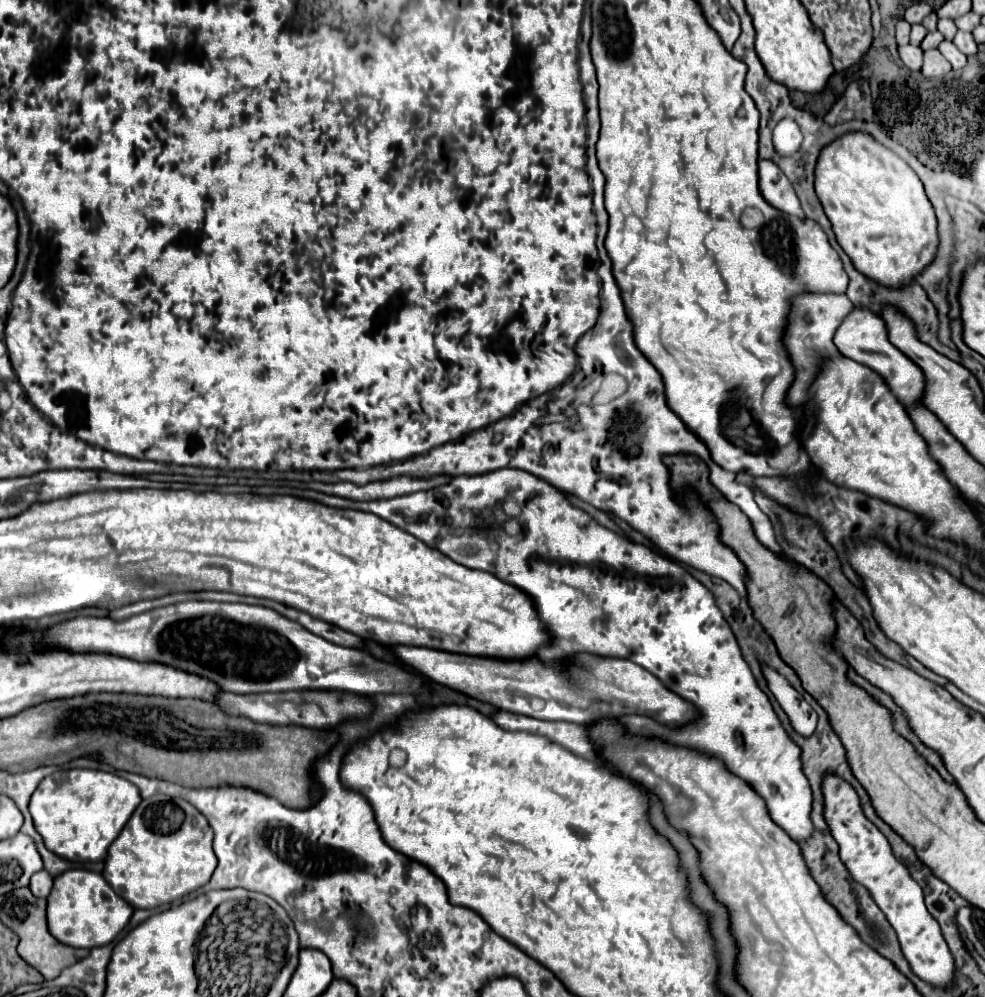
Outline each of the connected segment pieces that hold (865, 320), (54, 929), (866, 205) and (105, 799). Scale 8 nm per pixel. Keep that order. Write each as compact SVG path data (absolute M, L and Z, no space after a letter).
M854 306L852 312L844 318L844 322L838 326L834 334L834 344L842 354L848 354L852 360L880 372L880 376L888 380L888 386L892 388L892 392L900 396L900 402L904 406L912 402L920 402L922 390L924 390L924 374L920 372L920 368L916 368L916 364L912 364L912 360L908 360L898 348L890 344L886 334L888 334L886 324L878 314L874 314L872 310L864 306Z
M68 870L54 878L48 896L48 930L50 934L72 948L96 948L110 944L132 916L132 908L118 898L106 880L90 870Z
M846 132L834 142L826 144L816 160L816 196L832 222L832 230L836 234L842 250L852 258L854 266L868 278L884 284L884 286L904 286L916 278L924 264L932 262L936 256L936 214L932 212L932 204L924 194L924 186L916 172L890 148L876 142L866 132Z
M58 770L46 776L30 800L30 814L46 848L60 858L96 862L108 852L112 840L120 834L136 806L140 804L138 788L102 770Z

